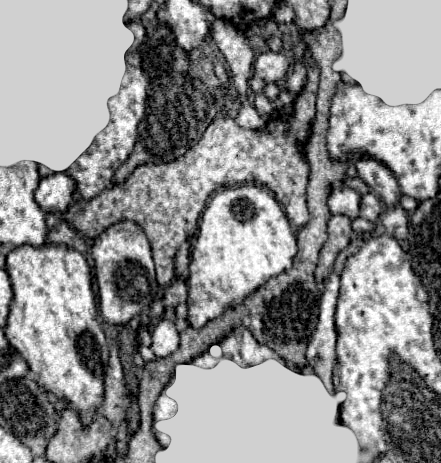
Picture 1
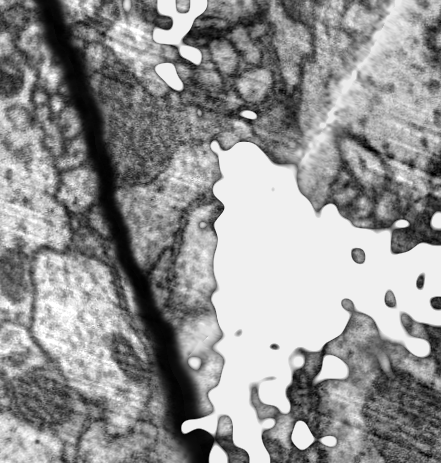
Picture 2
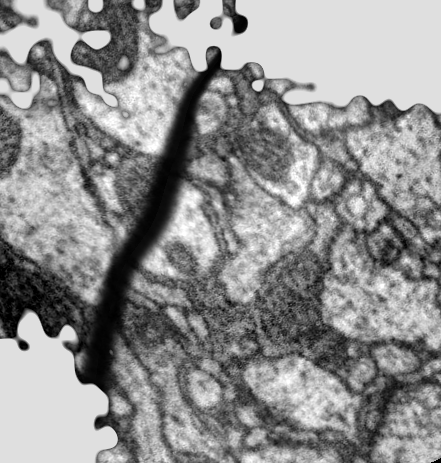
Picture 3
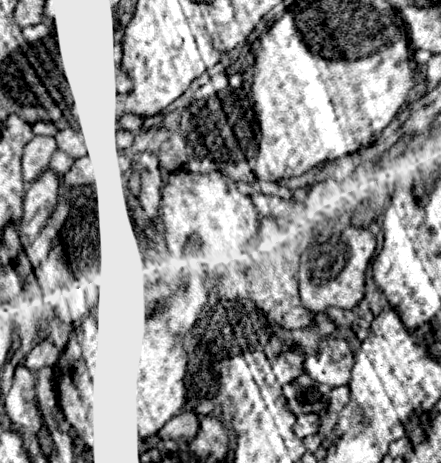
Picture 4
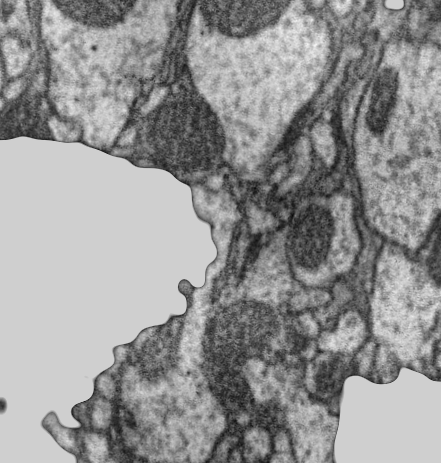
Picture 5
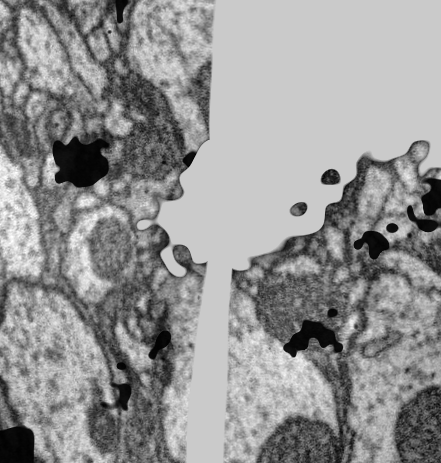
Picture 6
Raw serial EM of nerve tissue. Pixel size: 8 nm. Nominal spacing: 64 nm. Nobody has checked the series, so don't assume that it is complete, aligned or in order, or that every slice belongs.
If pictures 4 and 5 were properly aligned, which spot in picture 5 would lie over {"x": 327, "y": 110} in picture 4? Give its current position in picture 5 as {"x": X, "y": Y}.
{"x": 270, "y": 78}

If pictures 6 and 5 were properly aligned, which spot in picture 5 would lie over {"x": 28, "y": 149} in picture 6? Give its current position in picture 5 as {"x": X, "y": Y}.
{"x": 362, "y": 367}

